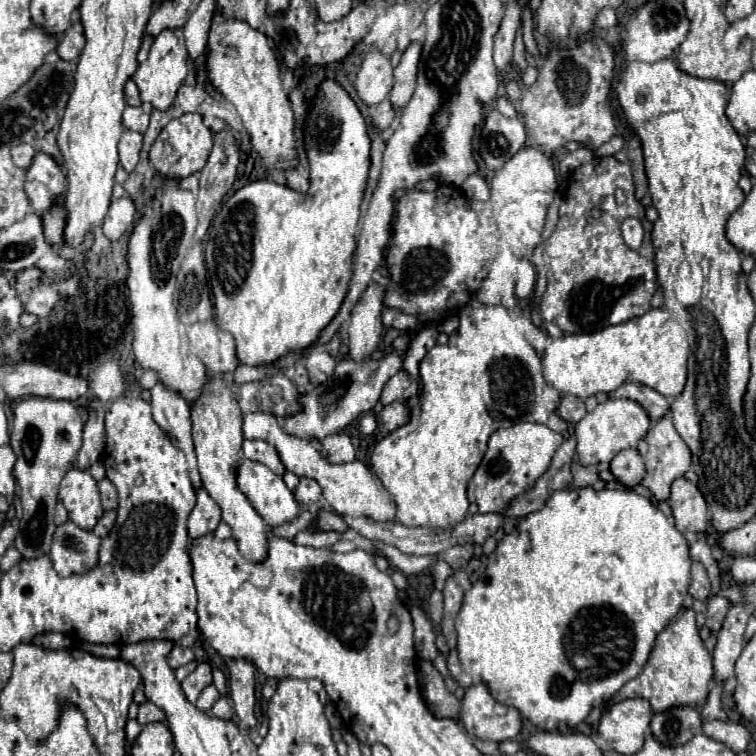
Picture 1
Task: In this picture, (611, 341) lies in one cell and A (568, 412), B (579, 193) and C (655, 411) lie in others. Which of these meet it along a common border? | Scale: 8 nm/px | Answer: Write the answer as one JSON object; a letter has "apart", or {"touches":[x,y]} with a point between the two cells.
{"A":{"touches":[574,395]},"B":{"touches":[608,325]},"C":{"touches":[642,385]}}

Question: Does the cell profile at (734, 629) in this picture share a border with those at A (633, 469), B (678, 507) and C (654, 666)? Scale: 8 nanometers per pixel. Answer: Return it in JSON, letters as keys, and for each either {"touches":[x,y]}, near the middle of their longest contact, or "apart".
{"A":"apart","B":"apart","C":{"touches":[713,666]}}

